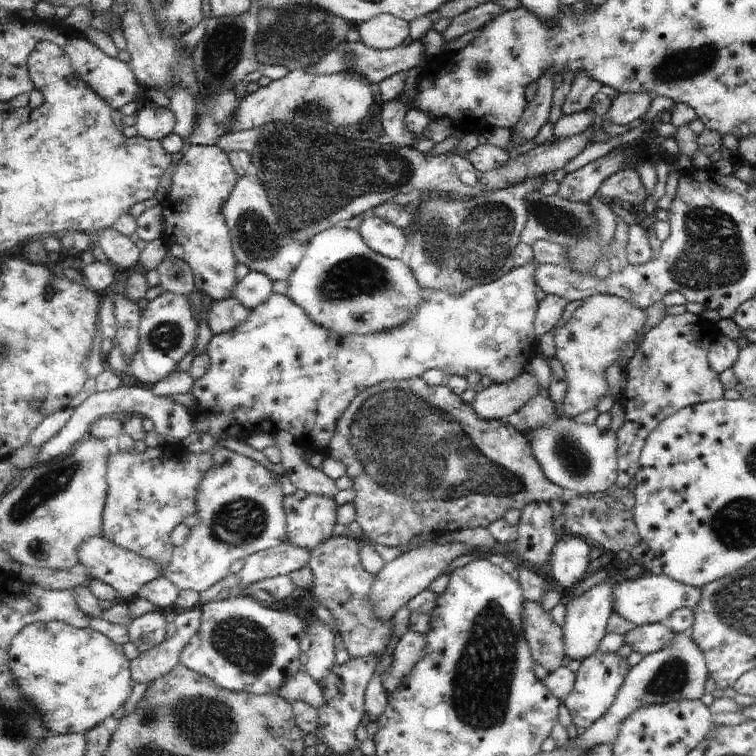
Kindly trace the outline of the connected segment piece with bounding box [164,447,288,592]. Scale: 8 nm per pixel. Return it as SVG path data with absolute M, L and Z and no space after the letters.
M225 447L213 451L214 466L203 479L198 494L198 518L200 524L189 528L187 541L174 548L171 564L164 575L174 582L180 590L199 591L211 588L213 584L221 582L229 576L231 564L239 558L246 559L252 554L272 549L288 541L288 520L283 494L283 486L279 482L280 476L272 475L267 468L261 466L257 460L241 455Z

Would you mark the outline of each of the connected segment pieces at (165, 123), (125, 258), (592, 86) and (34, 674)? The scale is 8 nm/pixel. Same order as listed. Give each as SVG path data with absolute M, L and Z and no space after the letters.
M143 107L137 114L138 134L148 139L165 140L175 132L176 116L170 108Z
M115 227L100 230L95 236L108 260L113 262L120 271L126 272L139 265L141 249L128 236L122 235Z
M587 71L575 73L569 94L561 107L561 116L568 117L575 113L589 111L589 106L593 104L593 98L601 92L603 85Z
M66 622L31 623L15 636L11 644L12 674L19 692L38 710L44 725L55 735L72 735L86 733L98 724L105 722L129 700L134 684L131 661L125 658L123 646L113 642L107 635L91 628L80 629Z

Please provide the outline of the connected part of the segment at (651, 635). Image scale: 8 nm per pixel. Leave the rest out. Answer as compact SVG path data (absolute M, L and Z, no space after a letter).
M653 623L650 625L636 625L625 636L626 643L631 644L633 651L650 655L663 649L669 649L675 642L676 634L669 630L665 623Z

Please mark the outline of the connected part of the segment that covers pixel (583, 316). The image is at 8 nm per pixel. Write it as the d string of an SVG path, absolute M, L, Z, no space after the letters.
M601 293L581 302L579 307L573 312L572 318L561 328L551 331L557 352L556 357L562 363L565 370L565 380L568 384L567 392L562 402L563 415L575 418L577 415L587 412L590 408L596 407L604 396L609 395L609 384L605 380L605 370L609 366L615 365L617 360L621 358L619 353L621 350L625 350L627 342L638 344L639 340L641 340L639 332L645 326L645 320L647 320L645 309L640 309L632 302L617 295Z

